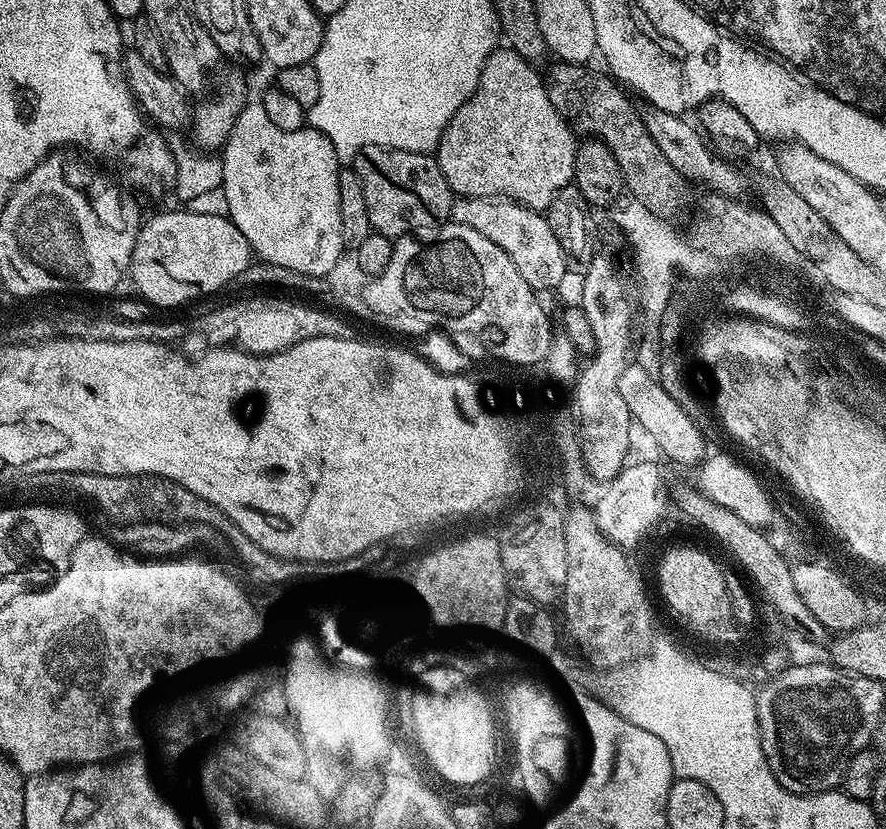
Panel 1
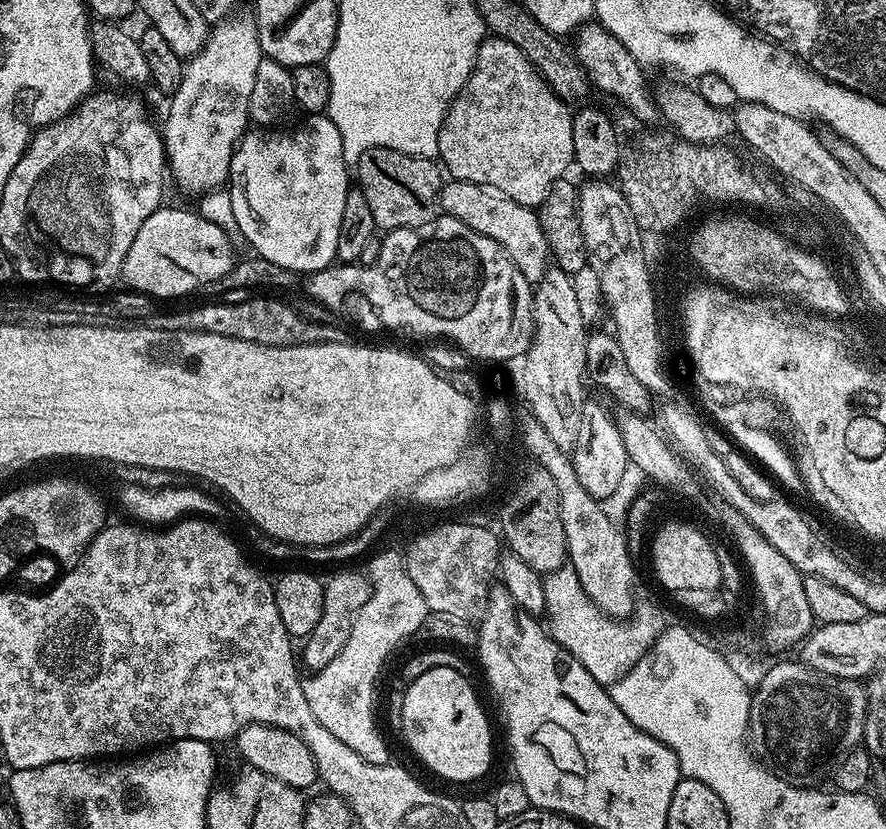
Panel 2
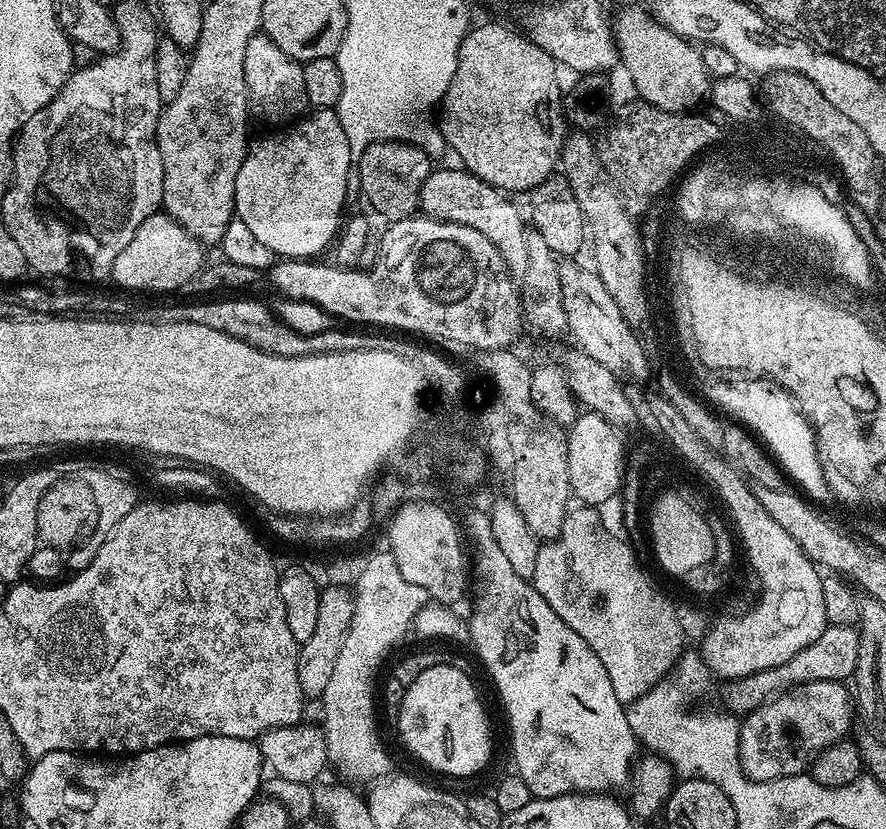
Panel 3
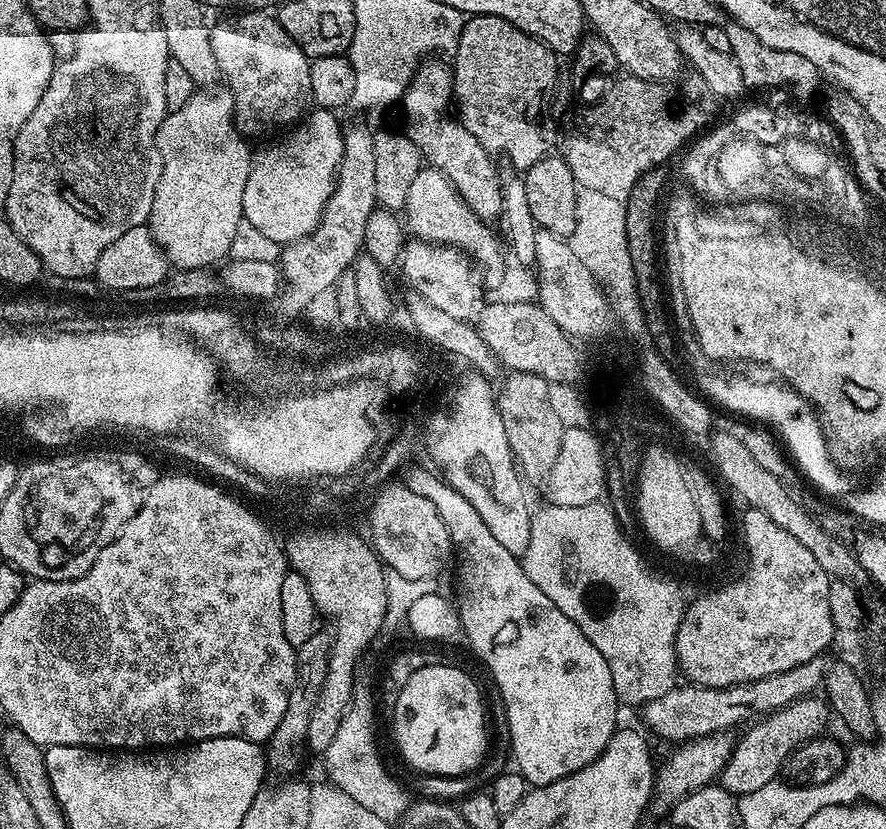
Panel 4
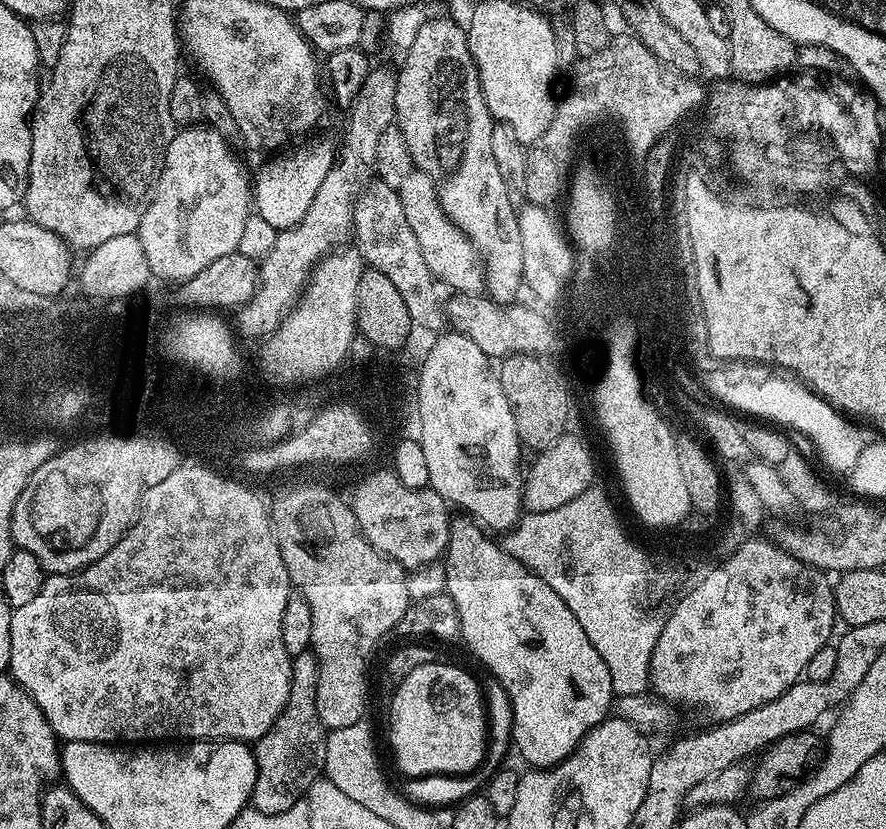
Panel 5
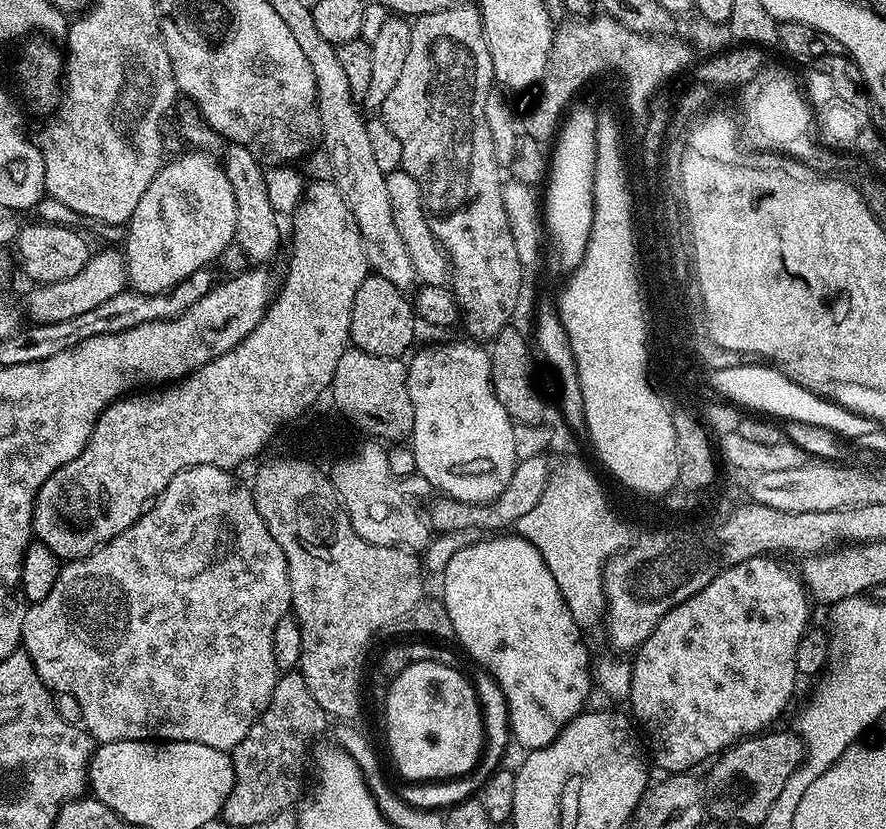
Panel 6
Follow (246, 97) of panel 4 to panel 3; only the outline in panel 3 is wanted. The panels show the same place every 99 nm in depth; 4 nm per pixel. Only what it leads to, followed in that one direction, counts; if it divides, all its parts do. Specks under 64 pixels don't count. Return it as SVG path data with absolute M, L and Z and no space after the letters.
M257 34L254 38L250 38L250 46L246 46L244 73L250 112L255 119L257 116L268 124L276 124L272 126L284 126L295 121L309 107L304 64L278 50L278 46L274 46L274 42L270 42L268 36Z

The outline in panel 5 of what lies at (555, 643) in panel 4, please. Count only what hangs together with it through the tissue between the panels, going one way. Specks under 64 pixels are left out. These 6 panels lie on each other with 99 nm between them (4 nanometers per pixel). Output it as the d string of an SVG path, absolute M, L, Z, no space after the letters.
M449 539L443 557L444 587L453 599L460 619L460 633L468 648L502 684L513 704L512 744L533 769L552 768L580 745L591 728L597 728L612 712L614 693L610 671L594 648L578 619L562 598L511 557L496 540Z

